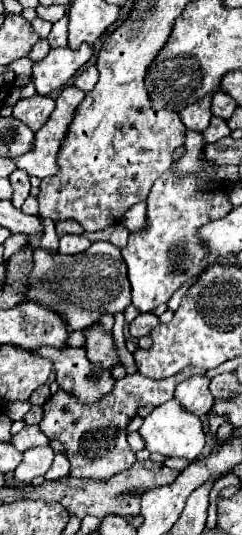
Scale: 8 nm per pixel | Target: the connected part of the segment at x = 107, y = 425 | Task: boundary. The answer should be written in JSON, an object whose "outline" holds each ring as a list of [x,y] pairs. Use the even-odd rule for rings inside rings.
{"outline":[[[189,366],[165,380],[149,380],[139,372],[127,374],[125,378],[115,380],[113,390],[95,404],[83,404],[73,394],[57,390],[43,404],[43,420],[39,422],[39,430],[47,438],[57,438],[67,448],[67,456],[71,462],[71,476],[105,480],[129,468],[133,462],[137,462],[133,450],[127,444],[127,430],[125,430],[129,420],[137,414],[137,408],[143,404],[163,404],[171,400],[177,384],[193,374],[205,374],[205,370]]]}

